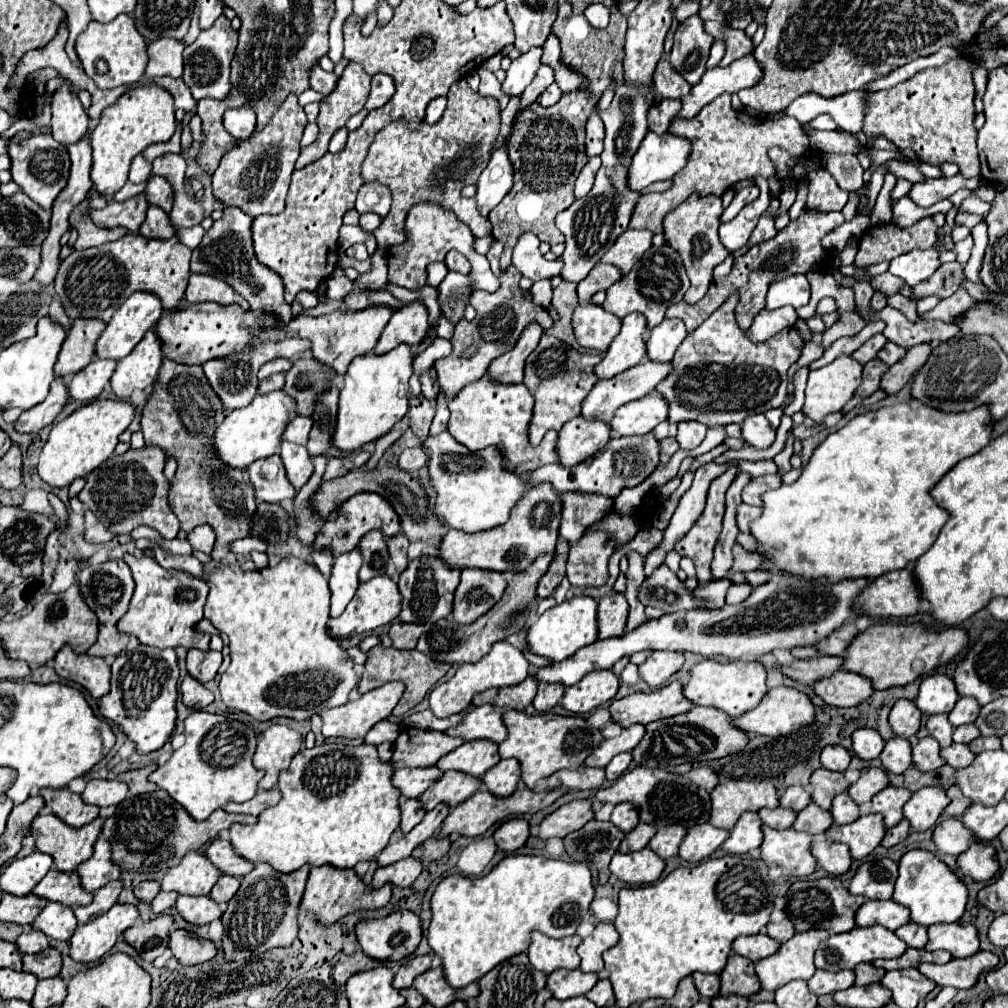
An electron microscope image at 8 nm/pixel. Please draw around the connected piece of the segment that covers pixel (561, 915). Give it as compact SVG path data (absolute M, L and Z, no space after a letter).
M509 855L501 859L491 873L483 877L463 877L449 875L445 877L433 897L431 897L431 925L429 925L429 945L443 961L443 973L451 987L461 989L487 971L491 971L497 963L527 951L531 931L541 931L549 937L561 939L573 935L577 925L589 915L589 903L593 899L591 871L583 863L567 863L561 859L547 859L543 855Z

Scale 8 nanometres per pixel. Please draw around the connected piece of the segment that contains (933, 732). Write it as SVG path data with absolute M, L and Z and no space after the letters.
M933 715L927 719L927 731L933 739L939 741L941 747L949 747L953 741L951 741L951 735L953 735L953 725L949 723L947 715Z

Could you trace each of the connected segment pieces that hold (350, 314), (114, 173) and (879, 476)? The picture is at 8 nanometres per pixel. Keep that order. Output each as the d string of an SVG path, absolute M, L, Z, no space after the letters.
M373 305L363 311L333 311L333 313L321 315L321 317L299 315L291 323L283 325L281 329L265 331L265 333L261 331L261 339L279 341L285 337L307 337L313 343L313 355L319 361L325 361L325 365L333 367L337 371L337 375L341 377L357 355L373 351L373 347L379 341L381 331L387 325L391 315L393 315L393 309L389 309L387 305Z
M157 83L139 85L123 93L113 105L109 105L99 125L91 133L91 149L93 149L93 167L91 167L91 181L97 193L111 197L117 189L123 187L127 181L127 171L137 153L141 153L147 145L169 141L177 129L175 121L175 107L173 97L167 89Z
M911 401L911 403L895 403L889 407L881 407L877 411L867 411L861 415L855 415L845 427L841 427L839 431L831 433L811 455L809 465L803 467L803 473L799 475L799 479L791 485L781 485L775 491L769 491L763 495L763 515L751 523L751 533L757 537L757 541L763 545L759 553L763 553L765 557L771 557L769 569L773 569L773 563L777 569L793 573L793 575L801 575L807 579L813 577L829 577L831 581L841 581L841 579L849 579L849 577L867 577L867 579L875 579L883 573L895 571L895 569L903 569L913 565L937 539L941 527L945 525L945 521L949 519L949 511L941 509L941 505L937 505L931 497L931 489L941 481L941 477L953 467L957 465L961 459L975 455L977 451L981 451L983 447L989 445L991 441L991 431L993 429L993 419L991 419L991 411L989 405L981 405L973 411L965 411L965 413L945 413L941 409L933 409L931 405L923 405L919 401Z

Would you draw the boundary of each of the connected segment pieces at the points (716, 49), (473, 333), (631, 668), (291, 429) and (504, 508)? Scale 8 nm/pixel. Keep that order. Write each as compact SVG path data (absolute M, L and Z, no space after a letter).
M715 41L713 47L711 47L711 57L709 57L709 61L707 61L707 69L717 67L717 65L721 63L721 59L723 59L723 51L725 51L723 41Z
M495 241L493 247L489 249L489 253L485 255L491 263L491 271L497 275L497 279L501 283L499 289L493 291L493 293L489 293L489 291L471 293L471 305L475 307L477 317L473 321L461 319L457 323L455 333L451 337L453 353L449 357L443 357L443 359L435 361L435 369L437 369L437 375L439 375L439 385L445 391L447 399L457 395L457 391L463 385L479 379L487 371L487 367L491 365L493 359L497 359L499 355L513 349L513 345L517 343L521 331L531 321L537 321L539 325L543 325L543 329L549 329L553 325L553 319L551 319L549 311L541 305L535 305L533 295L519 287L521 273L513 265L509 269L501 271L501 263L499 263L501 253L503 253L503 245L501 245L501 241Z
M629 663L627 665L627 669L621 673L621 677L619 677L623 683L627 683L627 685L635 685L637 681L641 681L641 675L637 675L637 665L633 665L633 663Z
M299 415L289 423L289 427L285 429L283 439L291 441L291 443L297 443L297 445L307 445L311 427L313 427L313 417L301 417Z
M447 431L437 437L427 437L423 441L429 447L429 475L431 485L437 491L435 511L453 529L463 529L469 533L485 531L505 523L517 501L531 489L525 475L507 471L503 465L501 451L497 447L485 447L481 451L469 451L465 445L457 443Z

